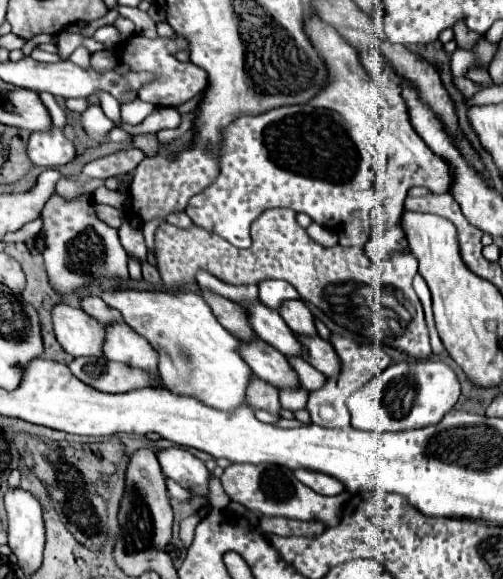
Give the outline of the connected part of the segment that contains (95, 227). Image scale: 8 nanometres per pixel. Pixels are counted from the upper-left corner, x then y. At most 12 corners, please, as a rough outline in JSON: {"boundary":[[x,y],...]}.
{"boundary":[[53,195],[43,261],[67,293],[127,279],[117,229],[95,203]]}

